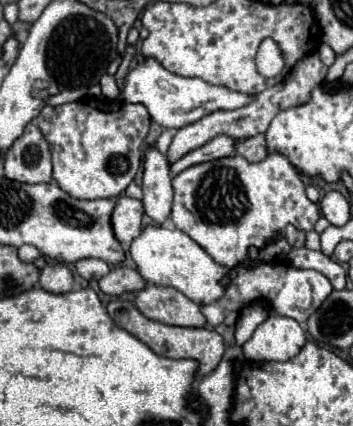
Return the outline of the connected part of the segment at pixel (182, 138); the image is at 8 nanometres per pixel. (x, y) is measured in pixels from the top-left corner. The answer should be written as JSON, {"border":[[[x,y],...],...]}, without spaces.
{"border":[[[312,52],[308,54],[304,60],[300,60],[300,64],[296,64],[292,68],[292,74],[286,76],[280,84],[260,92],[256,96],[256,100],[252,100],[252,104],[244,106],[244,108],[238,108],[238,110],[218,110],[218,112],[212,112],[208,116],[204,116],[202,120],[194,122],[194,124],[188,124],[184,128],[180,128],[166,152],[166,158],[170,164],[174,164],[176,160],[180,160],[184,154],[204,146],[208,140],[212,140],[212,136],[218,136],[218,134],[226,134],[226,136],[232,136],[232,138],[248,138],[248,136],[256,136],[256,134],[262,134],[268,130],[268,124],[272,122],[272,118],[286,110],[286,108],[292,108],[292,106],[300,106],[300,104],[306,104],[310,100],[310,92],[312,88],[320,86],[324,76],[326,76],[328,68],[322,64],[318,52]]]}

